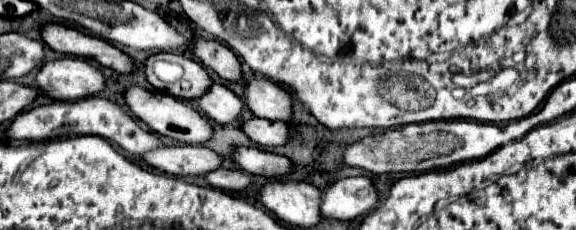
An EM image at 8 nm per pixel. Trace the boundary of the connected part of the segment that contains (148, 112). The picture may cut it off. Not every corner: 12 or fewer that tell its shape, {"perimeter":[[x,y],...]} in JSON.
{"perimeter":[[138,85],[126,105],[152,131],[202,145],[212,125],[190,103]]}

